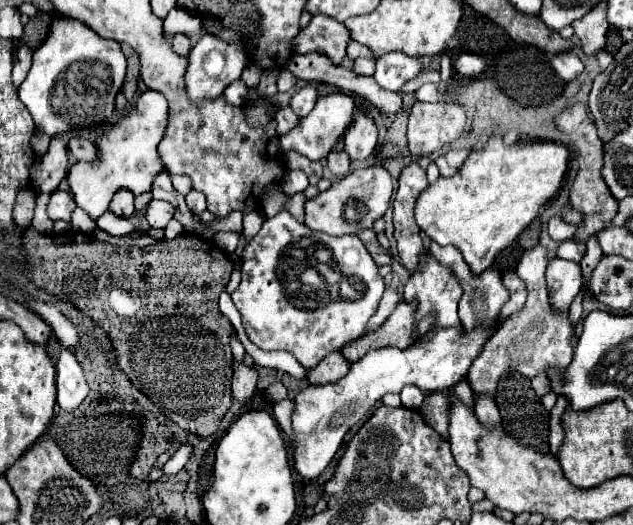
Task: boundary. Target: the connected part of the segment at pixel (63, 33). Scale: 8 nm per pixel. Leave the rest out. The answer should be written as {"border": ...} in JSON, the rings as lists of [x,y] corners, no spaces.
{"border":[[[59,16],[51,22],[43,44],[33,52],[33,64],[19,86],[19,100],[31,112],[37,130],[47,136],[95,130],[109,124],[123,80],[125,56],[121,44],[103,40],[79,20]]]}

